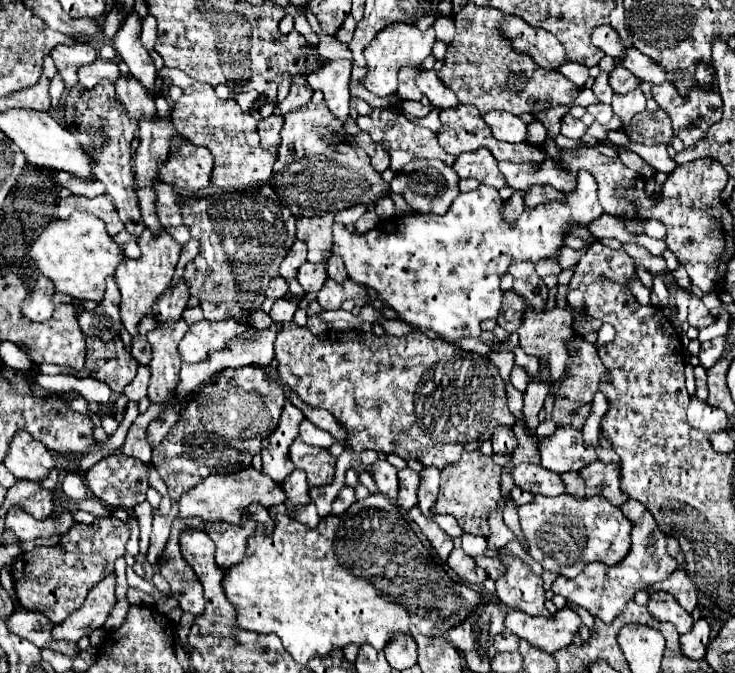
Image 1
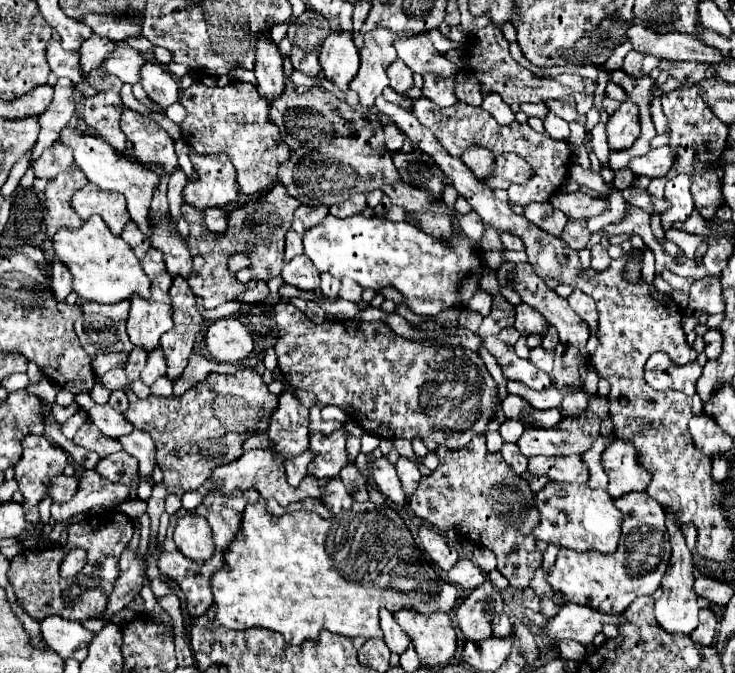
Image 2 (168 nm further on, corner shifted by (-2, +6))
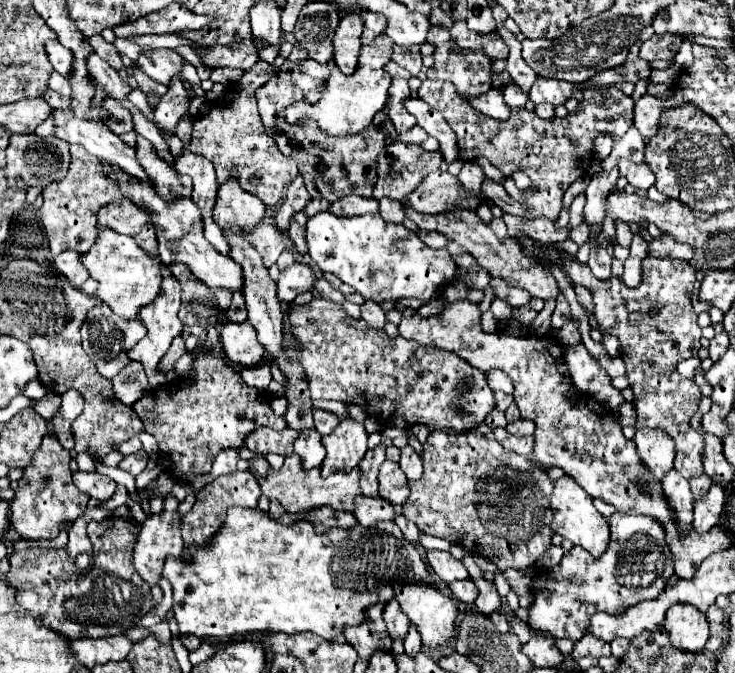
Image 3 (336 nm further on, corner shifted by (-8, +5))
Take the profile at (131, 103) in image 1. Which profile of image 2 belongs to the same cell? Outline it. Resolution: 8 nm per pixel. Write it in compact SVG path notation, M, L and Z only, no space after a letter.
M125 108L121 128L127 140L133 142L133 156L137 162L155 162L155 166L163 166L167 174L173 174L179 168L173 140L167 132L163 132L161 126L141 116L139 112Z

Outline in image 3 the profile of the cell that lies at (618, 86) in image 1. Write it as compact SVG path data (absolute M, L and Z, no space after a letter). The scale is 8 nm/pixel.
M653 35L653 39L649 39L641 45L639 57L649 63L655 59L671 61L679 51L681 41L683 41L683 37L677 37L677 35Z

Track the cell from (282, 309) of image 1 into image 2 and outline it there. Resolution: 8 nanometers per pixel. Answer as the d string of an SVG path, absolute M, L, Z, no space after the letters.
M221 318L207 328L205 350L215 360L239 362L255 350L255 334L239 318Z

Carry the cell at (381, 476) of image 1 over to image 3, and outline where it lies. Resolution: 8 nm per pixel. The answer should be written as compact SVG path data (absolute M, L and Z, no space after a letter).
M385 461L379 471L379 495L391 503L405 503L409 497L409 485L399 463Z

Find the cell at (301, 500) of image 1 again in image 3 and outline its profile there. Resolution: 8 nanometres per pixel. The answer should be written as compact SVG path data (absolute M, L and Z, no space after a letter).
M301 431L295 441L295 453L301 457L301 467L319 467L325 459L325 447L321 445L321 435L317 431Z

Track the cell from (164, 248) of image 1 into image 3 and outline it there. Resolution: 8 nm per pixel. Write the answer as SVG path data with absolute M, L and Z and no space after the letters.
M161 265L161 275L163 275L161 293L157 295L157 299L155 299L153 303L145 305L145 307L139 311L141 319L143 319L143 323L145 323L145 327L147 327L147 335L129 349L129 357L131 357L133 361L141 361L143 367L145 367L145 371L147 371L147 375L151 375L151 373L155 371L157 363L161 361L161 357L163 357L163 355L167 353L167 349L171 347L171 341L173 341L175 337L179 337L181 331L183 331L183 323L181 323L179 317L177 317L179 303L181 303L181 285L179 285L179 281L173 277L173 273L171 273L171 269L169 269L167 265Z

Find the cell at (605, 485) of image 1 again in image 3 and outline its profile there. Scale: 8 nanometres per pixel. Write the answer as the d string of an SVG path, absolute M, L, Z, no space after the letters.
M639 429L633 437L633 443L637 445L637 455L641 463L649 473L653 473L657 481L661 481L673 469L673 439L669 439L669 435L665 435L663 431Z

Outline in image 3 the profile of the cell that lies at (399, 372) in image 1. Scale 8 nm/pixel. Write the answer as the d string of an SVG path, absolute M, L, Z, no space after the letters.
M313 299L307 305L291 305L289 309L291 335L297 341L301 365L309 377L311 399L335 399L347 405L359 405L381 427L407 429L425 425L433 431L463 433L479 427L495 409L495 393L487 383L487 375L475 367L459 371L459 365L469 365L461 357L447 351L433 351L409 339L389 337L383 329L369 327L363 319L349 319L339 305L325 299Z

